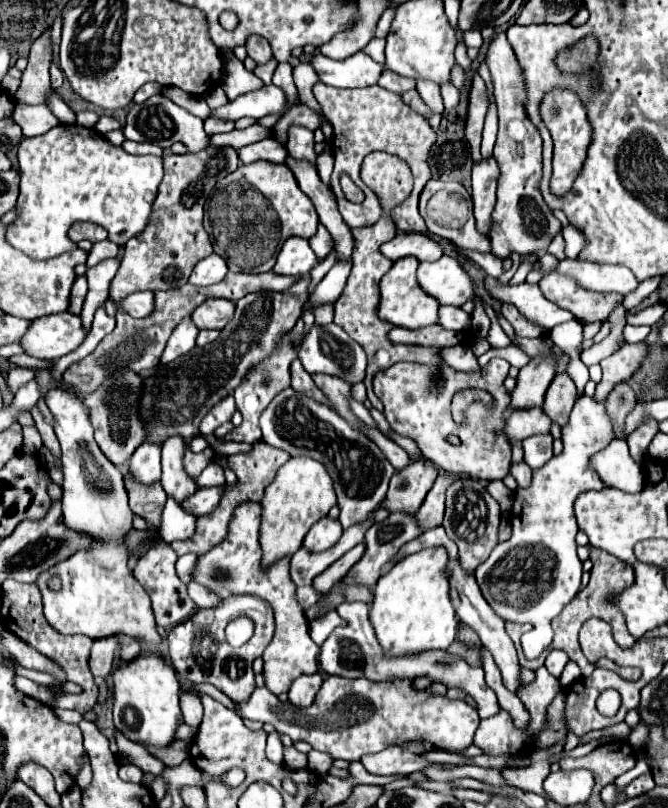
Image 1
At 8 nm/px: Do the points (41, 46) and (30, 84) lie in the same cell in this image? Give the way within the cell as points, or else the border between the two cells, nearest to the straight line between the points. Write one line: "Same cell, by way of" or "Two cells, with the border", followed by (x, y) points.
Same cell, by way of (34, 65)

